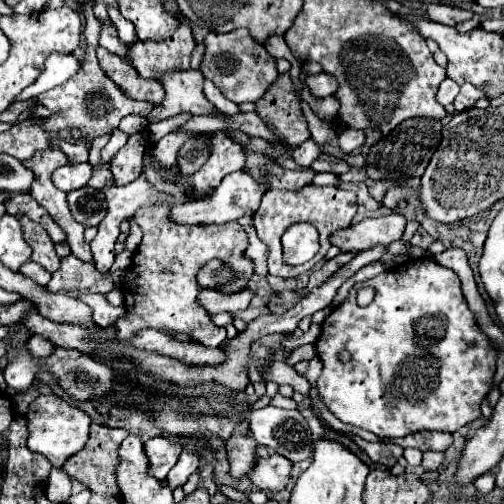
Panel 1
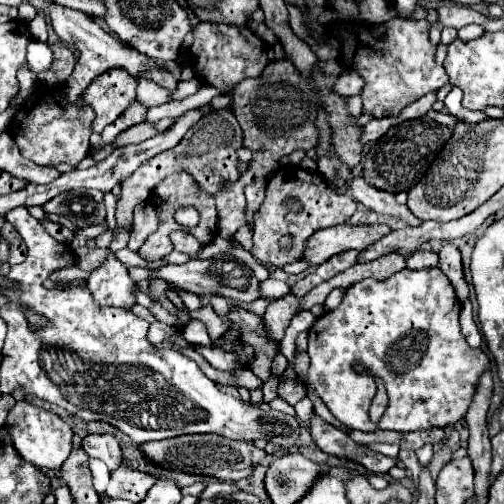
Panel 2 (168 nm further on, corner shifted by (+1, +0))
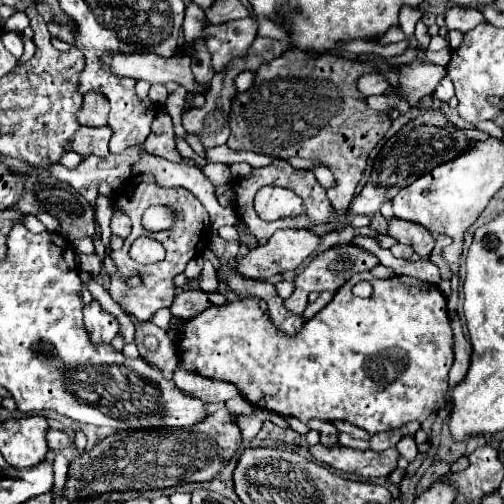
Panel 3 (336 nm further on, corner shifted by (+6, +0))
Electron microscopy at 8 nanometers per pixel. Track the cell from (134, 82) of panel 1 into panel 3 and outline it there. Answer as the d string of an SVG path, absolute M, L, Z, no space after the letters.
M91 92L85 94L83 98L83 106L77 112L77 122L81 126L105 126L107 114L109 114L109 102L99 92Z

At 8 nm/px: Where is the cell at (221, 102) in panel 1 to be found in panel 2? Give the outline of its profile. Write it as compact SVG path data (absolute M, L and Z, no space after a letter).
M192 78L188 82L180 82L178 84L178 90L174 92L174 100L182 100L182 98L186 98L190 94L196 94L200 88L202 88L202 84L196 78Z

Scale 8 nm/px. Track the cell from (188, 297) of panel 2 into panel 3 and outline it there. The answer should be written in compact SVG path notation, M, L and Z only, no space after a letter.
M99 194L95 206L95 218L101 228L101 239L107 252L110 252L110 237L112 235L110 229L110 221L113 215L113 208L109 198Z

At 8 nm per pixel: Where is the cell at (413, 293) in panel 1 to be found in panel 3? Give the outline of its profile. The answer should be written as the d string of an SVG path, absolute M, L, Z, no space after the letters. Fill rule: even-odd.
M359 272L357 276L353 276L349 282L345 282L333 296L333 300L321 310L317 312L311 320L305 320L301 332L297 332L295 336L287 336L285 332L281 332L269 318L269 314L265 310L259 308L255 298L241 298L241 300L233 300L227 302L223 306L211 306L205 308L205 312L197 314L195 318L183 320L181 330L179 330L179 340L177 340L177 354L179 354L179 362L185 370L197 372L203 378L215 378L215 380L225 380L231 382L239 388L241 396L251 402L257 408L275 412L279 416L293 416L299 418L303 424L307 424L311 418L317 420L327 420L327 422L335 422L335 420L345 420L351 422L363 430L367 430L369 434L377 434L389 428L401 428L411 420L427 420L431 414L435 414L439 408L445 406L445 394L449 390L447 378L449 378L449 370L453 366L453 334L451 334L451 326L449 326L449 316L447 316L447 300L441 294L441 290L433 284L409 278L409 276L393 276L389 280L379 280L375 278L371 272ZM367 280L373 286L373 296L371 298L357 298L353 296L351 288L361 282Z

